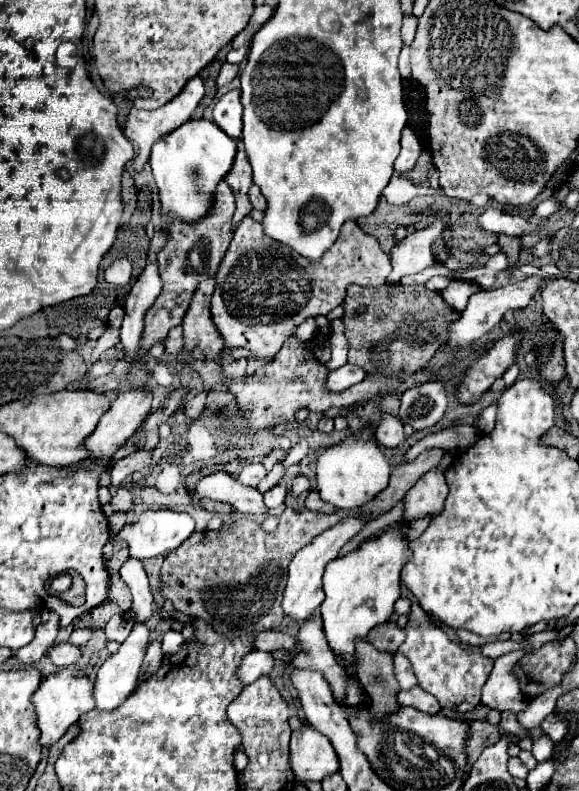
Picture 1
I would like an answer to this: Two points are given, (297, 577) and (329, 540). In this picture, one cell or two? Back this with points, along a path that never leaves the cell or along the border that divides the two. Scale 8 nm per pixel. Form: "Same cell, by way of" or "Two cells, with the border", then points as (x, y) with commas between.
Same cell, by way of (309, 562)

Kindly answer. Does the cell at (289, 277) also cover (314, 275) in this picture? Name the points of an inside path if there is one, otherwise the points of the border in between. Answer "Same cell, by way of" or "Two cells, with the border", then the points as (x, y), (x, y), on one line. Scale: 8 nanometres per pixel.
Same cell, by way of (302, 276)

